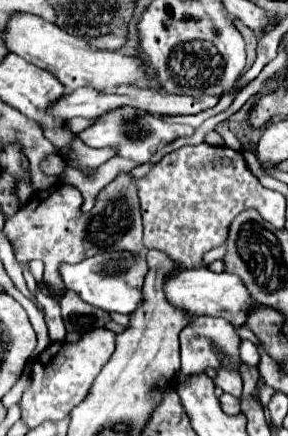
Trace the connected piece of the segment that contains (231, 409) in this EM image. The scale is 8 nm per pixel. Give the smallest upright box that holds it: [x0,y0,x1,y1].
[219,393,241,415]

